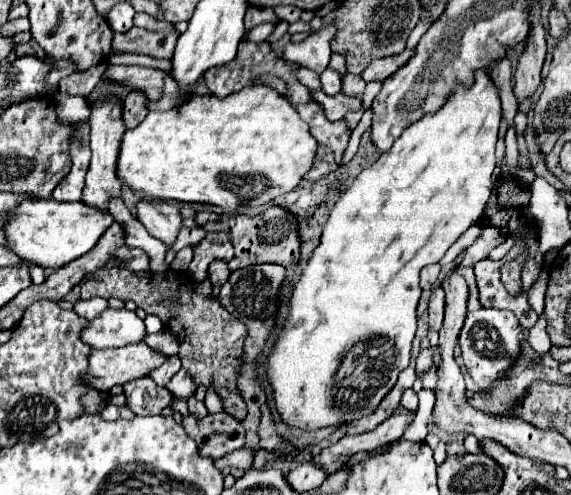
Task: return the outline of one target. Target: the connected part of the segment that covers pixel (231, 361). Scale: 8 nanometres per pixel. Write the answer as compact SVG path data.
M124 265L120 267L102 267L86 279L86 289L92 297L116 297L122 301L134 301L146 313L160 317L162 325L178 337L182 367L190 373L196 387L214 387L222 399L224 411L234 419L242 421L246 417L246 403L236 391L236 375L240 373L242 347L246 339L246 327L236 317L232 317L212 295L212 283L206 275L204 281L196 281L188 275L176 271L152 273L152 271L130 271Z

